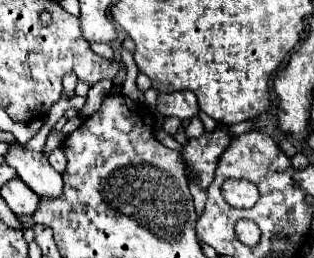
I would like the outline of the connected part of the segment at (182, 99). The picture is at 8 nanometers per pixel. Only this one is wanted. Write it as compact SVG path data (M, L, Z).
M190 91L160 93L156 109L166 117L178 117L178 119L192 119L198 115L196 97Z

